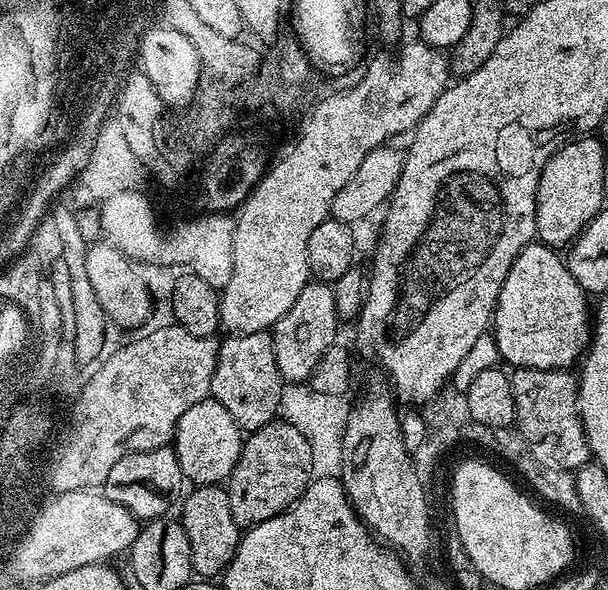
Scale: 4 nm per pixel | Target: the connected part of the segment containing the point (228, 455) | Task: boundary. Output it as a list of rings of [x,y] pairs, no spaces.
[[[212,397],[199,401],[177,422],[175,450],[182,476],[193,485],[221,485],[229,478],[241,456],[243,432],[234,417]]]

